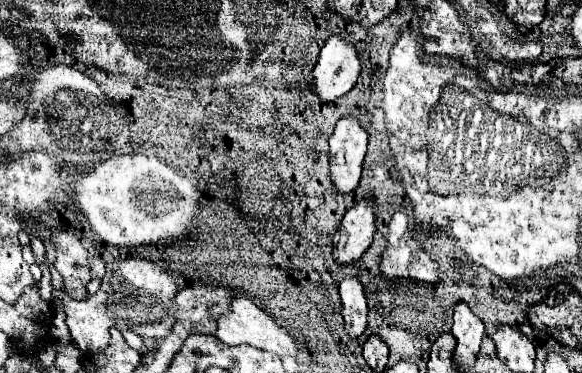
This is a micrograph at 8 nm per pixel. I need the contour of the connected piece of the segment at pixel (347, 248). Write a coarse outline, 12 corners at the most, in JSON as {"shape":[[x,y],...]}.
{"shape":[[373,201],[351,207],[335,237],[333,259],[355,263],[375,233]]}

